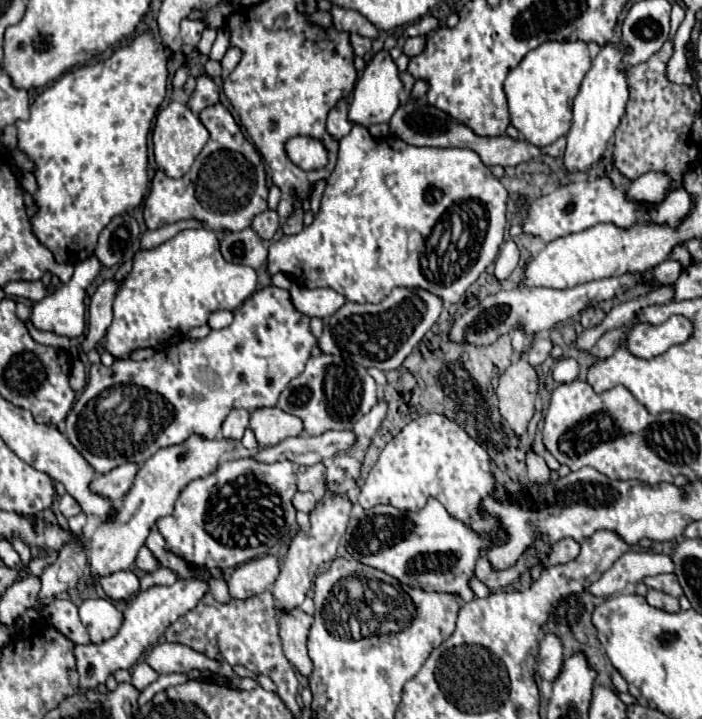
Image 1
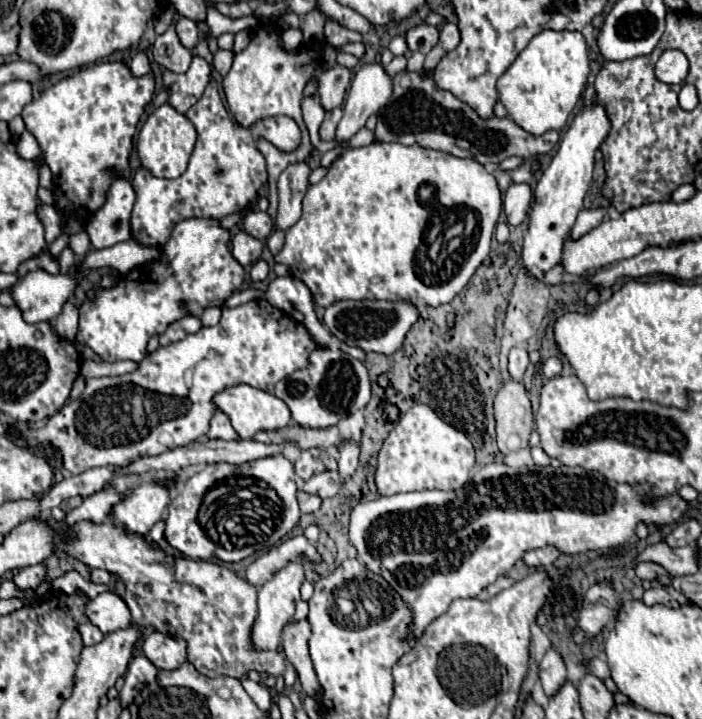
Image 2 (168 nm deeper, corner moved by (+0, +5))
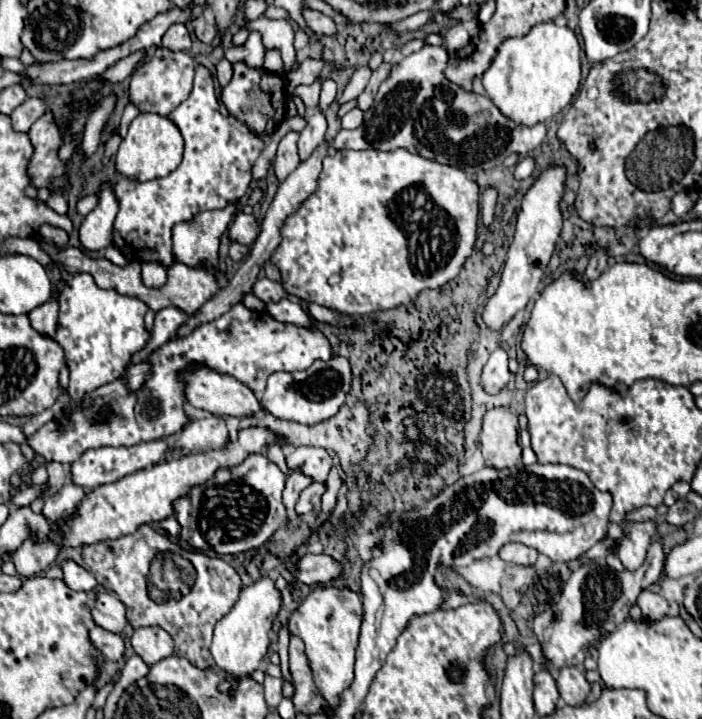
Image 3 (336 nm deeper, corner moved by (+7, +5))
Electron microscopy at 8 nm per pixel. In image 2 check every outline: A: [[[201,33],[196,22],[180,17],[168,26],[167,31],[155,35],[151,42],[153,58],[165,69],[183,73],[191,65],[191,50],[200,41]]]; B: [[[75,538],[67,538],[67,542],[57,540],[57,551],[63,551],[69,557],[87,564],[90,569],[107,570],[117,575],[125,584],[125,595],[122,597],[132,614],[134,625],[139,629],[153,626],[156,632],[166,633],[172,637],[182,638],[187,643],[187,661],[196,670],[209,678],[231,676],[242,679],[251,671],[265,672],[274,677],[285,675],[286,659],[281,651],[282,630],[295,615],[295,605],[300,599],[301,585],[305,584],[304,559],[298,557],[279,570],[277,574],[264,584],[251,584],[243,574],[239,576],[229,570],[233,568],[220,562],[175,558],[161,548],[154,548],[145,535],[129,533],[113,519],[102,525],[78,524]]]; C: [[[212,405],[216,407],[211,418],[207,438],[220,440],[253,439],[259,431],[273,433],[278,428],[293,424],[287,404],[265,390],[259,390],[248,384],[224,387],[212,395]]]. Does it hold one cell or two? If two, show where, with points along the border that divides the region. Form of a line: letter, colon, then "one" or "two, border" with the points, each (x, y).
A: two, border (175, 22), (174, 30), (178, 40), (190, 51)
B: two, border (257, 586), (255, 617), (251, 623), (249, 634), (250, 643), (257, 649), (278, 649)
C: two, border (216, 409), (220, 409), (226, 415), (240, 438)

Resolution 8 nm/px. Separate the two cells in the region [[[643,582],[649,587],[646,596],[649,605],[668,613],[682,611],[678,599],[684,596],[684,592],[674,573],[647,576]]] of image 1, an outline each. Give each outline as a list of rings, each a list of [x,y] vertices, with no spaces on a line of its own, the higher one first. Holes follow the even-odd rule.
[[[674,573],[647,576],[643,578],[643,582],[647,587],[663,591],[663,593],[667,593],[667,595],[671,595],[671,597],[675,597],[677,600],[684,596],[683,588],[681,588]]]
[[[649,588],[646,601],[649,605],[659,610],[668,611],[668,613],[679,613],[679,611],[682,611],[682,607],[680,607],[679,601],[675,597],[671,597],[671,595],[656,589]]]

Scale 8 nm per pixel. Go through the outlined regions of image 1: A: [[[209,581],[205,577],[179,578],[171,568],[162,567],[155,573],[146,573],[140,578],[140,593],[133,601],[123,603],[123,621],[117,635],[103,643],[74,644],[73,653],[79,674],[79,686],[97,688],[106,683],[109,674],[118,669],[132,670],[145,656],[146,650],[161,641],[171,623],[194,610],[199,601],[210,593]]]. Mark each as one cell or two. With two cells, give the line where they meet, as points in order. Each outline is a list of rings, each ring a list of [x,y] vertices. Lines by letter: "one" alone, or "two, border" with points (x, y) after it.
A: two, border (180, 578), (170, 585), (153, 585), (140, 592)

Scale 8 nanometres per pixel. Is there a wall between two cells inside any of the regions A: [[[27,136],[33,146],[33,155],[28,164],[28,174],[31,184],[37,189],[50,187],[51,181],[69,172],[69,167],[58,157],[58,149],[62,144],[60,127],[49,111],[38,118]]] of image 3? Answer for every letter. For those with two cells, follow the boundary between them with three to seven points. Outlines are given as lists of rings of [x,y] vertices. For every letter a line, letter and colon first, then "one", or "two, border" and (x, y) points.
A: one

